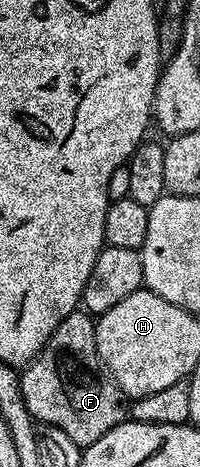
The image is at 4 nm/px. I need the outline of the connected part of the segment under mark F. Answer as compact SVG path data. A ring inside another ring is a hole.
M85 310L72 312L52 333L52 337L44 345L44 349L21 372L24 405L28 405L28 413L39 424L55 427L68 437L72 437L79 449L91 447L104 433L116 429L116 425L127 422L128 397L116 385L106 366L100 361L100 353L96 349L95 320Z

